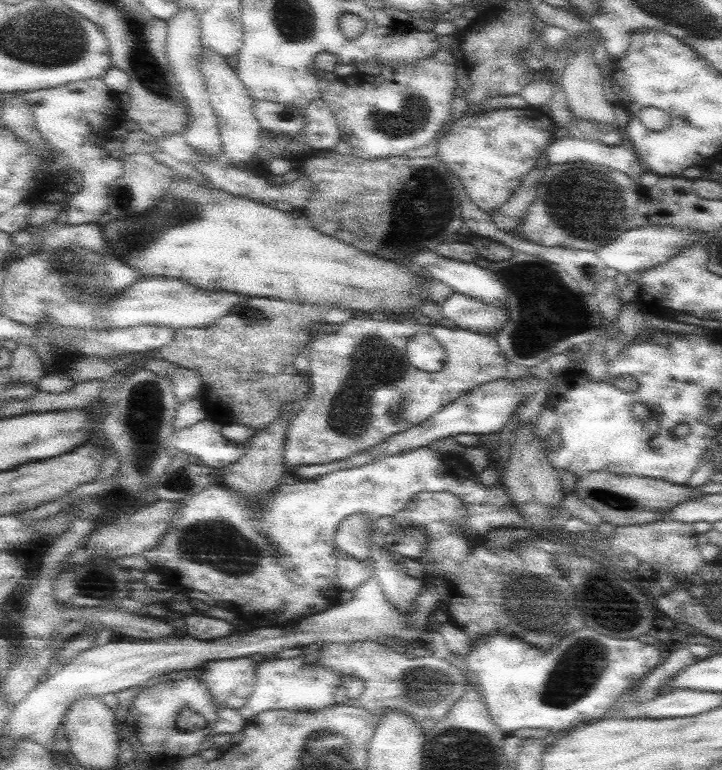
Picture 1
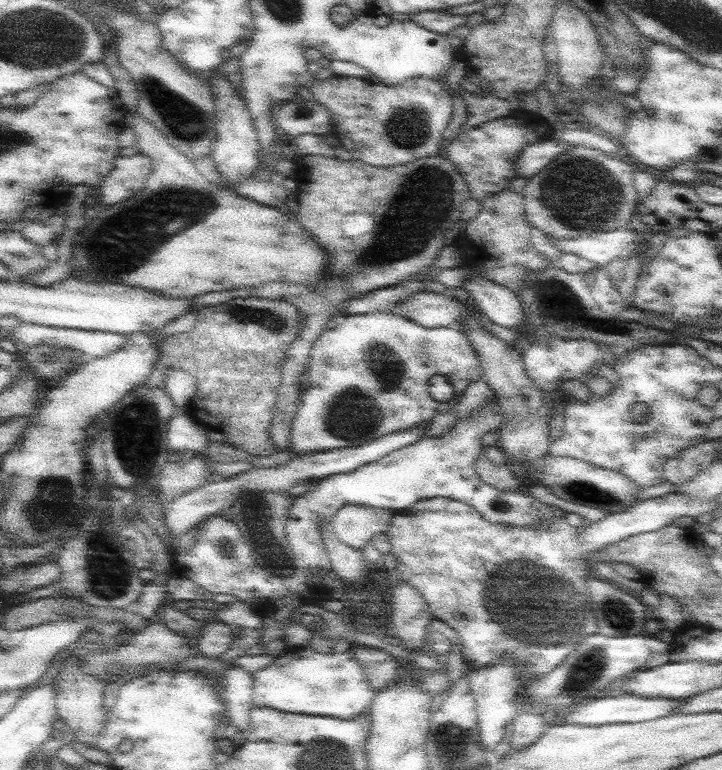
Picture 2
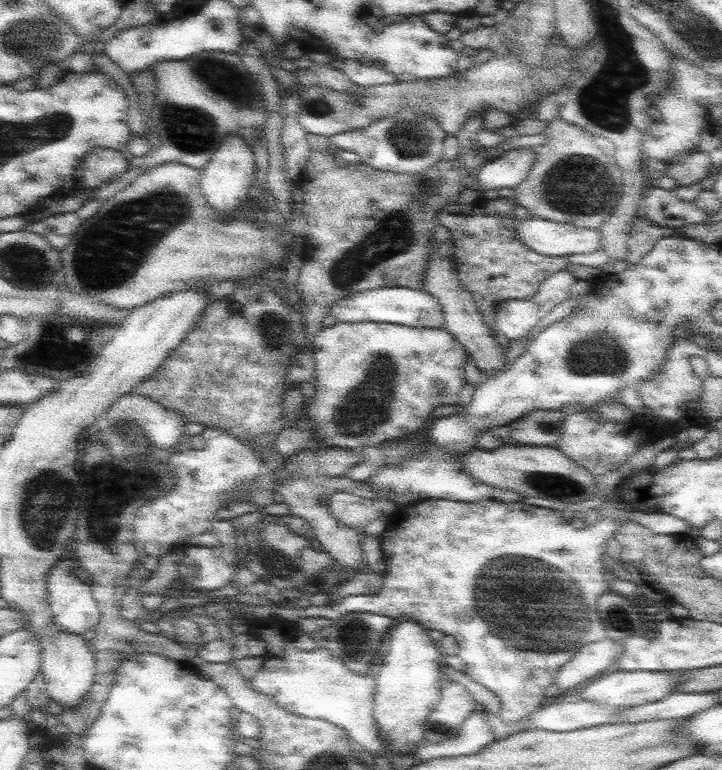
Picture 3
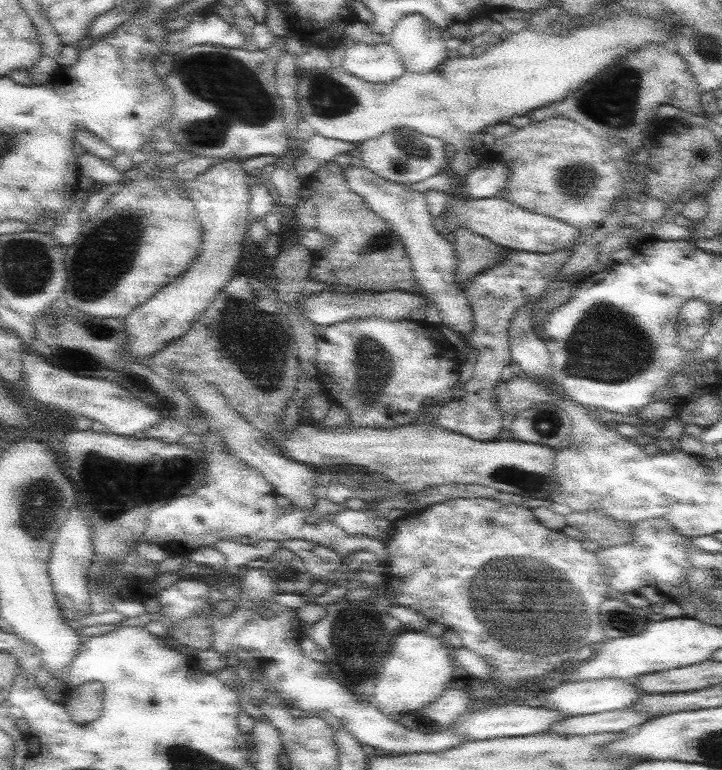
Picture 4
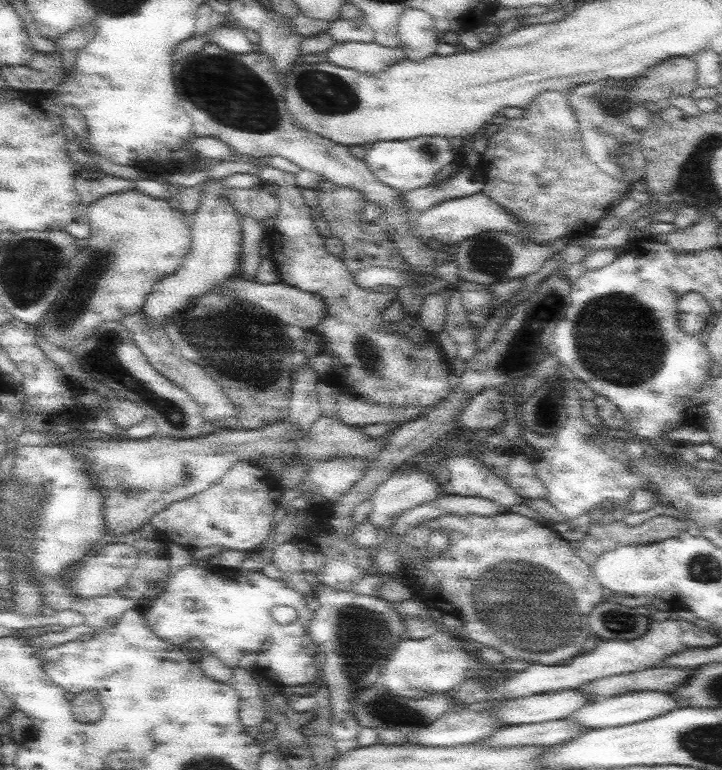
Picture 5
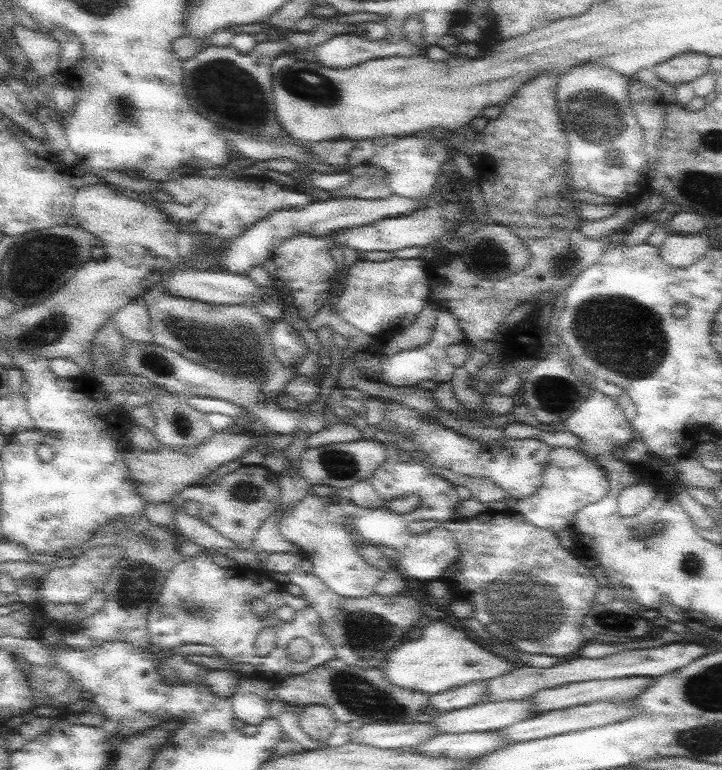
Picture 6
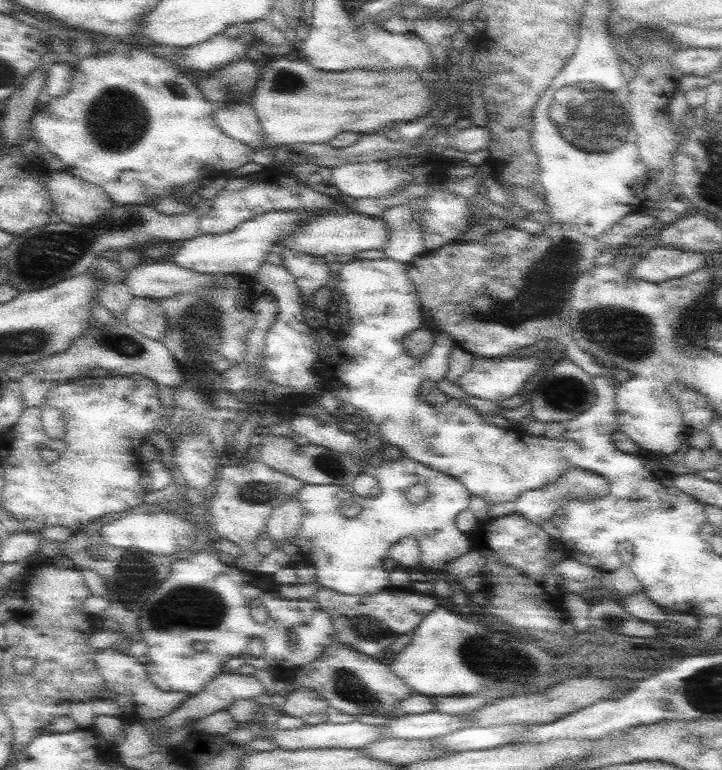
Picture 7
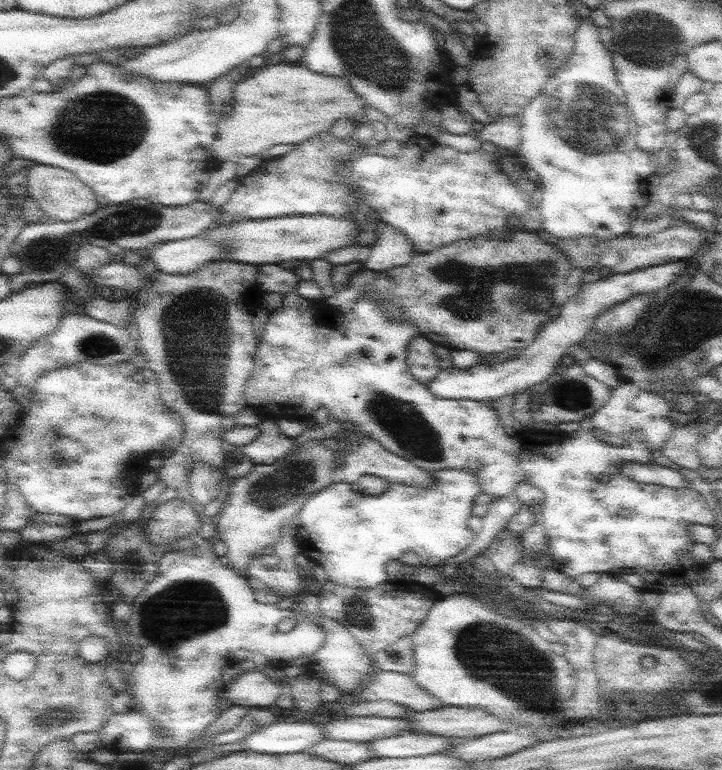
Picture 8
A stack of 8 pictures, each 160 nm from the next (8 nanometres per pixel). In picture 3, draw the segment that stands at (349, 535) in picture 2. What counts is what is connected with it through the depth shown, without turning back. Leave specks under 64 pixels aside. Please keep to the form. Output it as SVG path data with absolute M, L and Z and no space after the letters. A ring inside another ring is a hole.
M341 491L330 497L329 508L334 520L340 521L344 527L366 529L370 521L378 517L390 517L398 508L392 499L380 498L375 502L356 494Z

